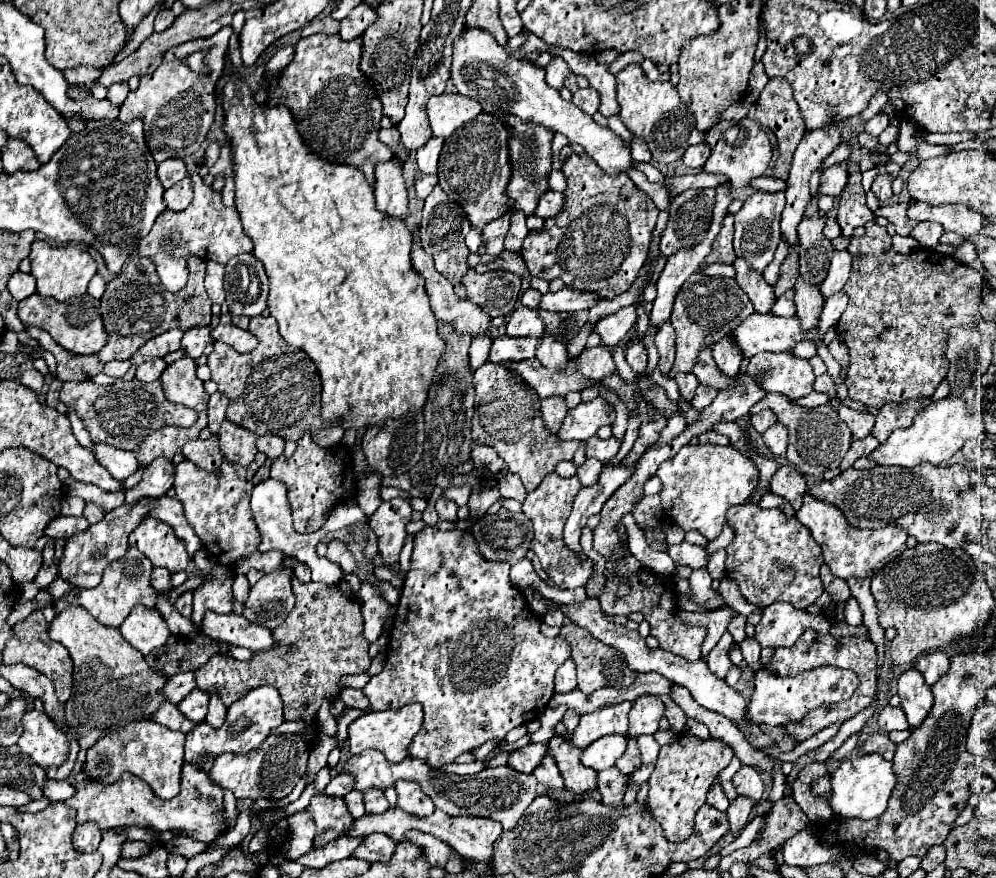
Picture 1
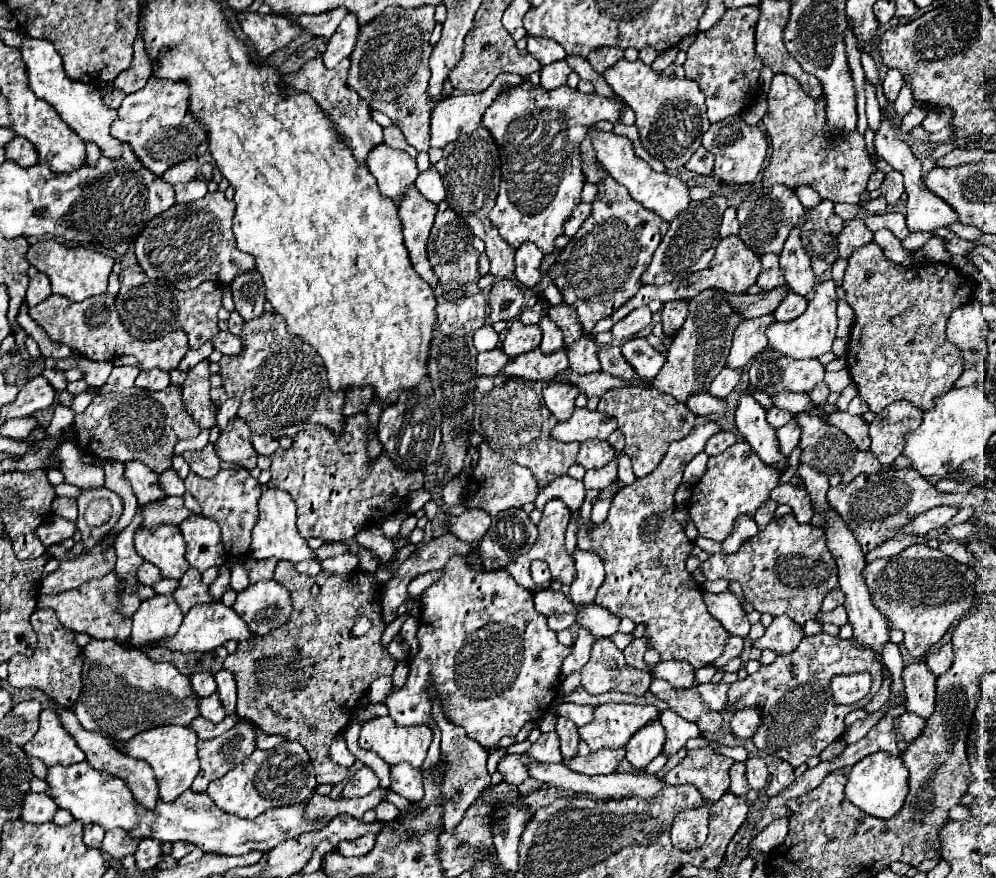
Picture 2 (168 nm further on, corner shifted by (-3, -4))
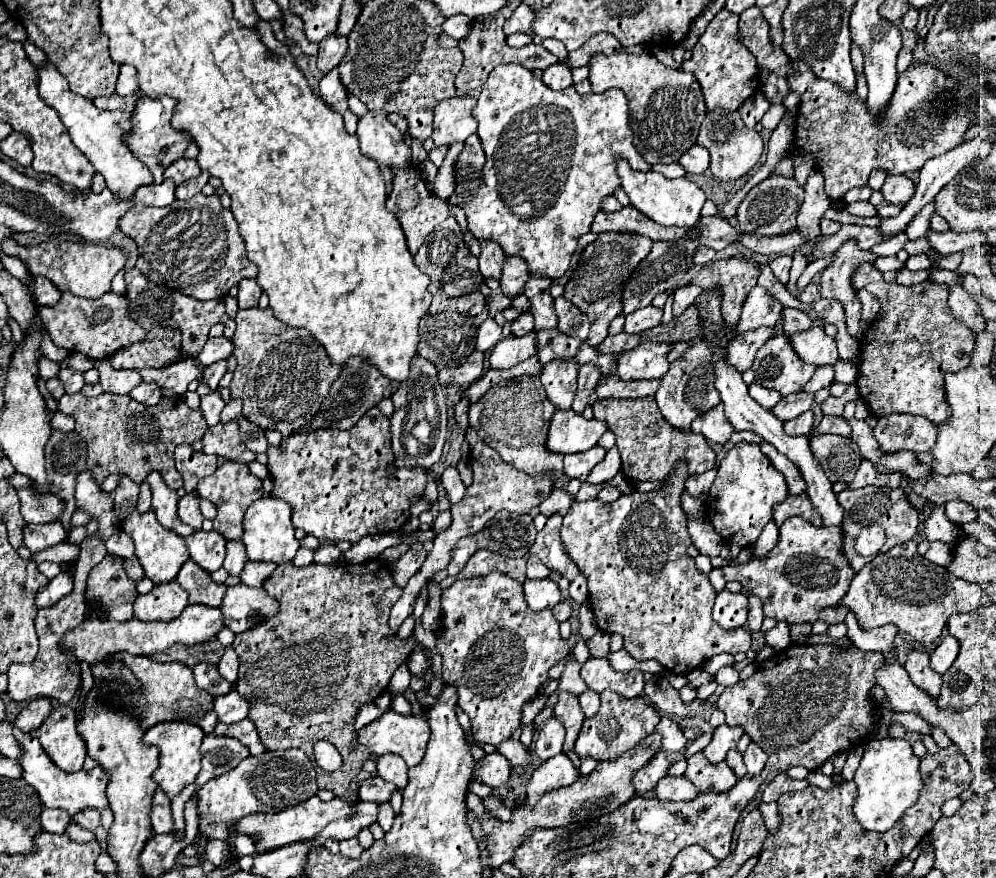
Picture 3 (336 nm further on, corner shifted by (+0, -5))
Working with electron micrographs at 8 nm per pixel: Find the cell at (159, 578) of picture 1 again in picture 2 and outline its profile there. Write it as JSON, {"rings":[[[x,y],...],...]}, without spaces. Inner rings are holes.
{"rings":[[[144,562],[144,564],[138,568],[138,582],[140,582],[140,584],[154,586],[154,584],[156,584],[156,582],[160,582],[160,580],[162,580],[160,570],[158,570],[154,564]]]}

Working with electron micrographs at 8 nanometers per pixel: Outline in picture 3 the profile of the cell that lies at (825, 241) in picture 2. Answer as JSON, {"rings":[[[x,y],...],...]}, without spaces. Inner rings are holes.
{"rings":[[[813,171],[807,177],[807,183],[803,189],[805,189],[805,199],[803,199],[801,209],[797,211],[797,229],[805,241],[823,239],[821,229],[819,229],[819,221],[823,219],[823,213],[831,207],[831,201],[823,191],[821,173]]]}

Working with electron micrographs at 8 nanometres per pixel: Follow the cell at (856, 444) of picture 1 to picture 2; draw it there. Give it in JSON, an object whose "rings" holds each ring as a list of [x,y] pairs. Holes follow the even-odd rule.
{"rings":[[[858,452],[854,466],[848,472],[844,472],[842,482],[850,482],[858,474],[878,474],[880,470],[882,470],[882,464],[876,460],[876,456],[872,456],[870,452]]]}

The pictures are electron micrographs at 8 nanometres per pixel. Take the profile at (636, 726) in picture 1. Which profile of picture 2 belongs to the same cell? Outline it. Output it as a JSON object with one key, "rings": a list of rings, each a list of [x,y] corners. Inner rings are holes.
{"rings":[[[660,722],[648,724],[642,732],[636,732],[632,740],[626,744],[626,760],[636,770],[646,770],[646,766],[662,752],[664,746],[664,728]]]}

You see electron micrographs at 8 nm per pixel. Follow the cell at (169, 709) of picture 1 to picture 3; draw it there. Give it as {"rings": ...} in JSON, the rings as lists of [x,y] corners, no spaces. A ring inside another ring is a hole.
{"rings":[[[245,719],[245,721],[239,721],[239,723],[233,723],[233,725],[225,725],[225,723],[217,723],[213,735],[229,735],[229,737],[235,737],[239,739],[249,751],[251,755],[259,755],[265,751],[259,735],[257,735],[257,729],[253,725],[253,721]]]}

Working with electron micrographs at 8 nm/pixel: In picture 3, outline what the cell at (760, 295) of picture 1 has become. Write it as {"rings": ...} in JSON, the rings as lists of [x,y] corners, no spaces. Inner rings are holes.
{"rings":[[[779,255],[773,261],[769,261],[769,267],[773,271],[773,275],[777,277],[779,283],[787,285],[789,283],[789,269],[791,269],[791,257],[787,255]]]}

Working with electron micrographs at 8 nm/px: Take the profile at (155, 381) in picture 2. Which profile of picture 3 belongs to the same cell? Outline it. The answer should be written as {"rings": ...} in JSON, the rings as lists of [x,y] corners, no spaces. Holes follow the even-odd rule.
{"rings":[[[143,381],[141,385],[137,385],[131,393],[129,393],[135,401],[141,401],[145,405],[155,405],[161,399],[161,389],[157,389],[157,385]]]}

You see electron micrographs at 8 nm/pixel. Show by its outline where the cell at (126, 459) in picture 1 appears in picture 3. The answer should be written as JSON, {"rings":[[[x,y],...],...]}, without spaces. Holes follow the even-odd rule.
{"rings":[[[149,473],[145,477],[145,483],[151,487],[151,495],[153,495],[153,511],[157,515],[157,521],[167,527],[167,529],[173,529],[175,533],[179,533],[181,537],[187,537],[191,535],[195,529],[181,523],[177,519],[177,493],[173,489],[169,489],[163,481],[163,477],[159,473]]]}

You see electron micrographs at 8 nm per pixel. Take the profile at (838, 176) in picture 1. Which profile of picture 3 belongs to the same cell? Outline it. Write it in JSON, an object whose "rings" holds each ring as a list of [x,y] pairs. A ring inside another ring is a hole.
{"rings":[[[801,61],[793,63],[795,75],[789,77],[789,91],[799,95],[799,105],[797,105],[797,127],[793,133],[793,143],[791,149],[787,151],[785,157],[775,165],[771,175],[785,175],[793,177],[795,175],[795,157],[809,153],[815,161],[815,169],[821,171],[825,179],[825,193],[831,201],[841,201],[843,195],[853,189],[853,187],[863,187],[867,185],[867,177],[873,169],[887,171],[889,175],[903,175],[915,169],[921,169],[927,159],[933,159],[953,147],[957,147],[963,141],[963,135],[967,127],[973,123],[973,115],[965,109],[955,109],[951,95],[941,95],[943,91],[949,91],[955,87],[955,79],[947,79],[945,73],[931,65],[909,65],[909,69],[899,75],[897,89],[893,93],[893,99],[889,103],[889,109],[881,115],[881,119],[871,117],[867,111],[867,105],[857,99],[857,95],[845,93],[839,85],[815,77],[815,73]]]}

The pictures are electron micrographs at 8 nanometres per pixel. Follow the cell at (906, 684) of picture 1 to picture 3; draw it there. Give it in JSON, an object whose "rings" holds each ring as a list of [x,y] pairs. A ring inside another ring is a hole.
{"rings":[[[911,651],[905,661],[905,671],[919,689],[937,699],[941,691],[941,675],[929,667],[929,655],[925,651]]]}

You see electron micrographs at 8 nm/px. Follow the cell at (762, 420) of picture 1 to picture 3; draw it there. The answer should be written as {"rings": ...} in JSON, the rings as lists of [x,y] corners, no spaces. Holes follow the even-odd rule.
{"rings":[[[797,391],[797,393],[791,393],[791,395],[785,395],[781,397],[781,401],[771,409],[773,415],[781,421],[791,421],[795,419],[797,415],[805,413],[813,403],[813,393],[807,393],[807,391]]]}

